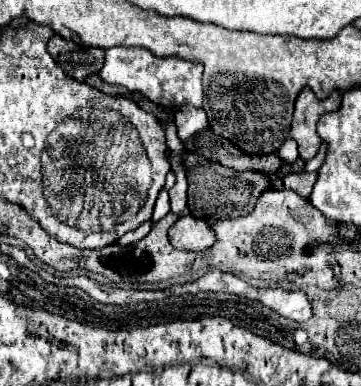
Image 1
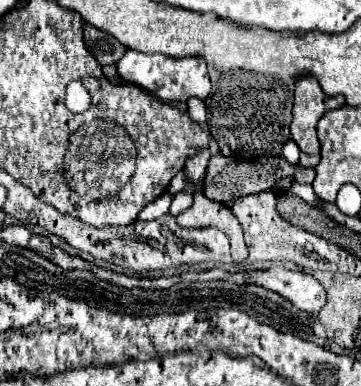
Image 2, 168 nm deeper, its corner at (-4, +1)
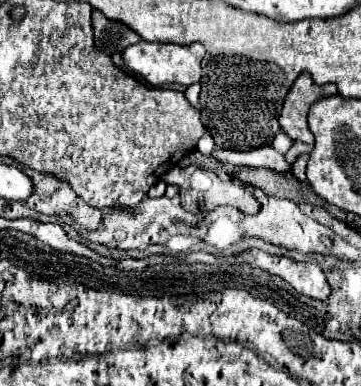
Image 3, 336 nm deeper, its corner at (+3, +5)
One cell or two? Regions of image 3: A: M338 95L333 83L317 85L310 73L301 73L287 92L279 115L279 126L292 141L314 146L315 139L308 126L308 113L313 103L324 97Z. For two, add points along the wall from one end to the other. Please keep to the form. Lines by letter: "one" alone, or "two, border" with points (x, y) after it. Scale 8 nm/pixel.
A: one

